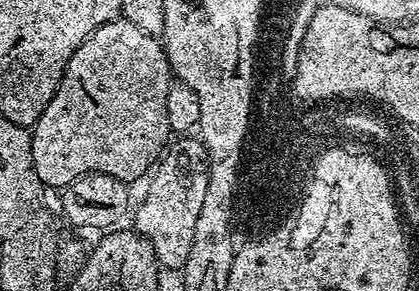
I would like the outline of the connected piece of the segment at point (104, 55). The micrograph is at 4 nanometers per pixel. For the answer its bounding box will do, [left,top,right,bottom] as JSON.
[31,18,172,190]

